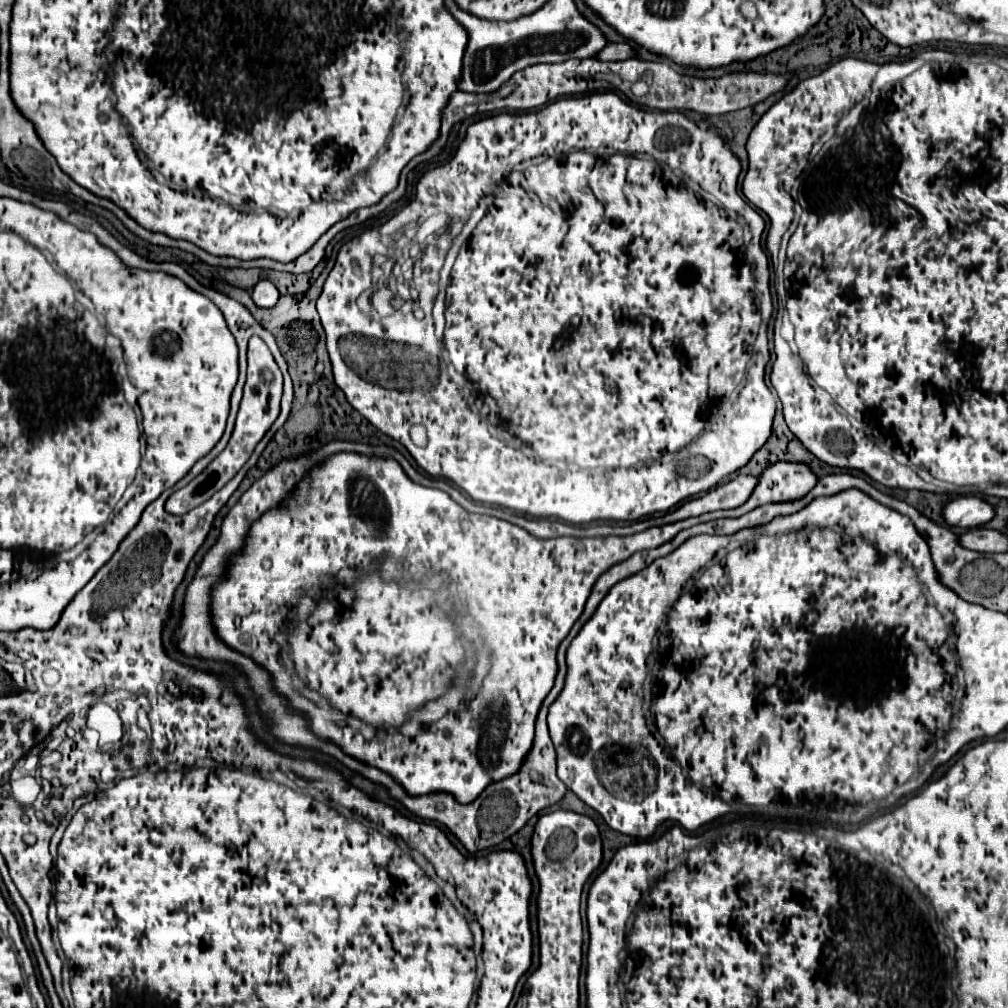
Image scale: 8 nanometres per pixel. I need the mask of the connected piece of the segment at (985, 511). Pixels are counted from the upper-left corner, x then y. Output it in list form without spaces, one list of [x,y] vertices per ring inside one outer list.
[[[958,497],[944,507],[944,519],[950,527],[978,527],[994,517],[994,507],[980,497]]]

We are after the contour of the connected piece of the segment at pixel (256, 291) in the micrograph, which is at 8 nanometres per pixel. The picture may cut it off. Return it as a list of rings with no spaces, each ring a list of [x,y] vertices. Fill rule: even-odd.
[[[268,279],[258,281],[254,285],[254,289],[252,289],[252,299],[254,299],[254,303],[258,307],[274,307],[276,301],[278,301],[278,297],[280,297],[278,289]]]

